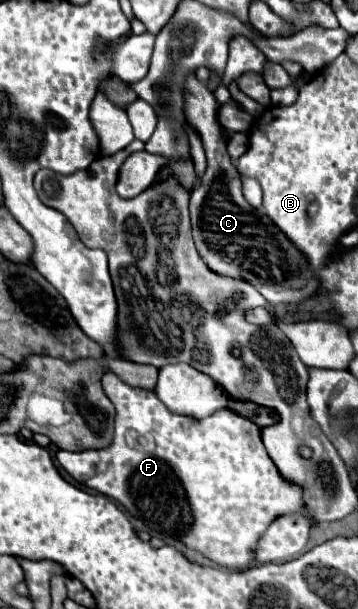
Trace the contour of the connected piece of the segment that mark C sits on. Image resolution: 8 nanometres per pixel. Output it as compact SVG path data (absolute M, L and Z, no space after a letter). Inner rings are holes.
M196 73L188 75L184 81L184 113L186 121L200 133L208 161L200 185L190 195L192 237L198 255L212 273L250 283L274 307L302 301L316 291L318 281L312 277L300 251L294 251L296 247L284 239L284 233L280 233L280 229L264 213L250 207L244 199L242 177L228 157L224 127L216 117L218 109L220 105L214 95L202 81L198 81Z

